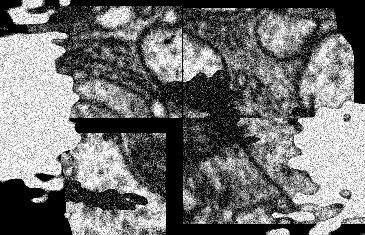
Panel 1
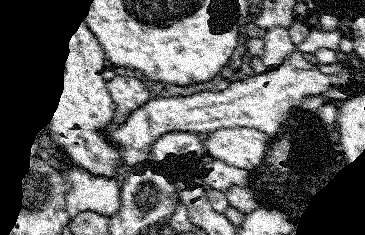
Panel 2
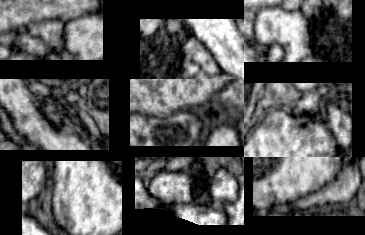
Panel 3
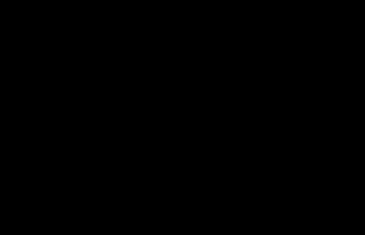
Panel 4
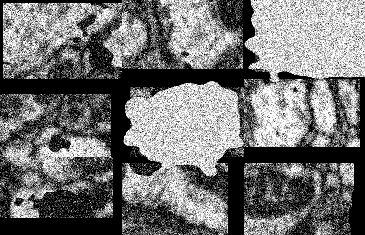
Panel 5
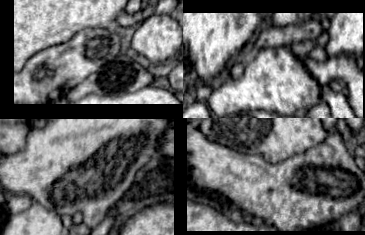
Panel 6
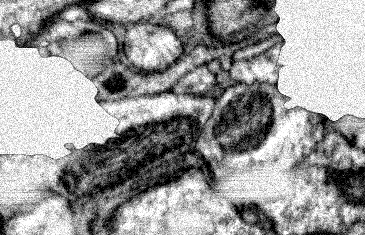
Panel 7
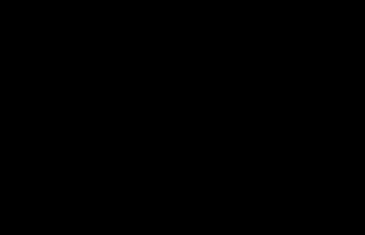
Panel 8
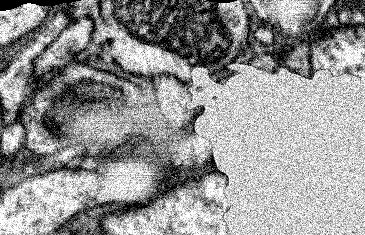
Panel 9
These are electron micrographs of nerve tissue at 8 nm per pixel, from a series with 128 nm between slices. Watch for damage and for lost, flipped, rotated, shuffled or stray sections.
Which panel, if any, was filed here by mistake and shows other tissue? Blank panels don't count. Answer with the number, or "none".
1

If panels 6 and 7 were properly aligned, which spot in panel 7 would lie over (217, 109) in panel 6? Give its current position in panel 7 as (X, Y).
(237, 84)

